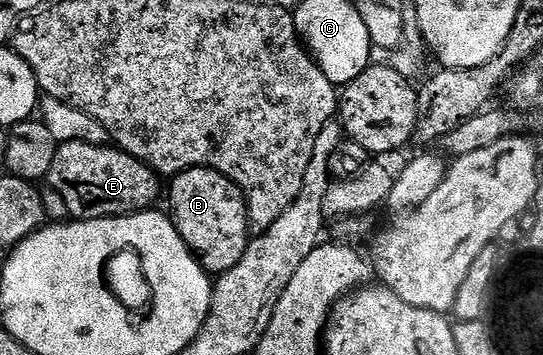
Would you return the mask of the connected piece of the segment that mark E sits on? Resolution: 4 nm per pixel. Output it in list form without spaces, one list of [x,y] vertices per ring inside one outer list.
[[[85,142],[60,144],[57,158],[53,158],[49,188],[61,194],[70,215],[77,220],[96,220],[106,216],[130,216],[132,212],[146,212],[156,207],[155,199],[160,199],[160,177],[155,169],[130,156],[118,146],[93,146]]]

